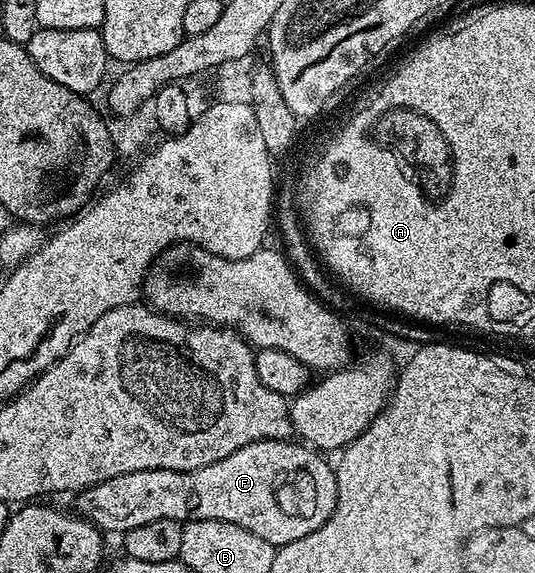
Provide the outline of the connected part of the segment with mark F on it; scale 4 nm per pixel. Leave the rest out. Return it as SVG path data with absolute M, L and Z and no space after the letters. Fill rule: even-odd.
M262 439L201 469L141 469L137 473L121 473L121 477L109 477L109 481L101 481L95 487L86 487L84 491L78 492L74 496L74 510L104 533L122 533L137 529L137 525L162 519L172 519L181 524L225 521L229 525L241 525L241 529L249 529L249 533L257 533L257 537L269 541L278 549L321 529L337 505L335 468L322 458L326 459L318 450L299 441Z

